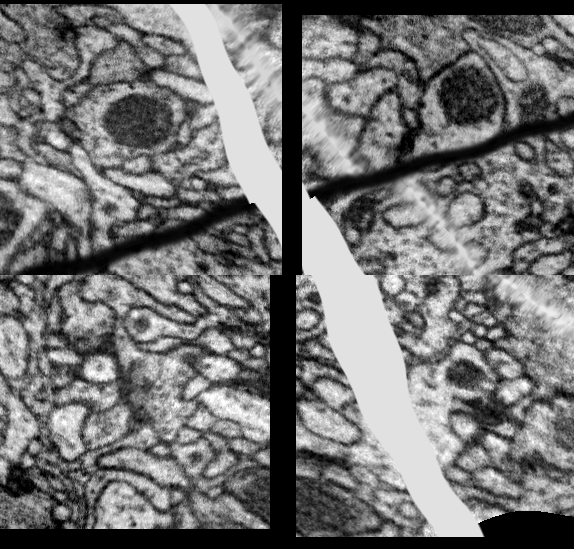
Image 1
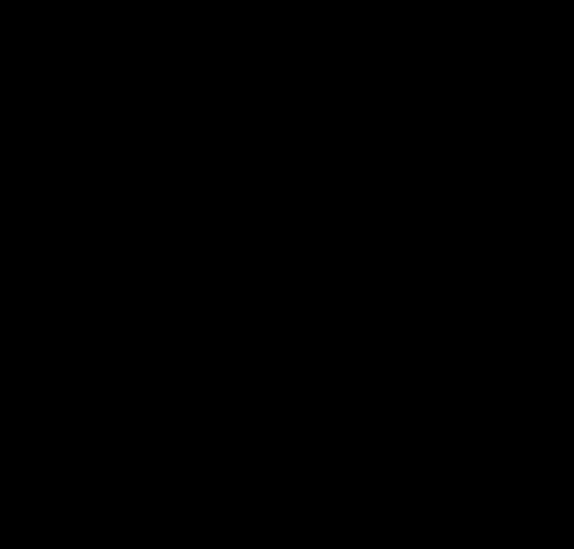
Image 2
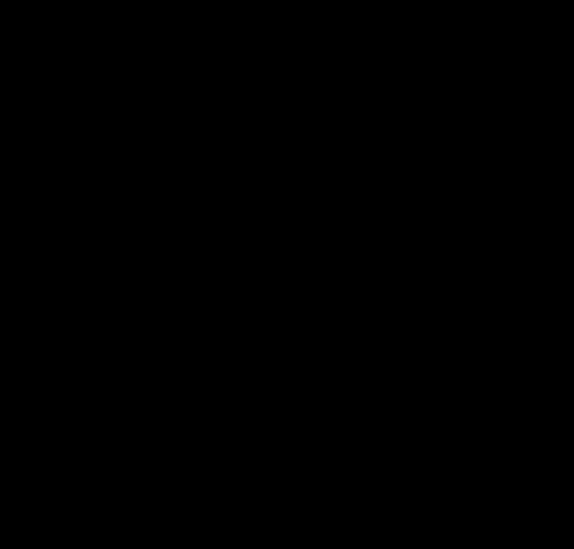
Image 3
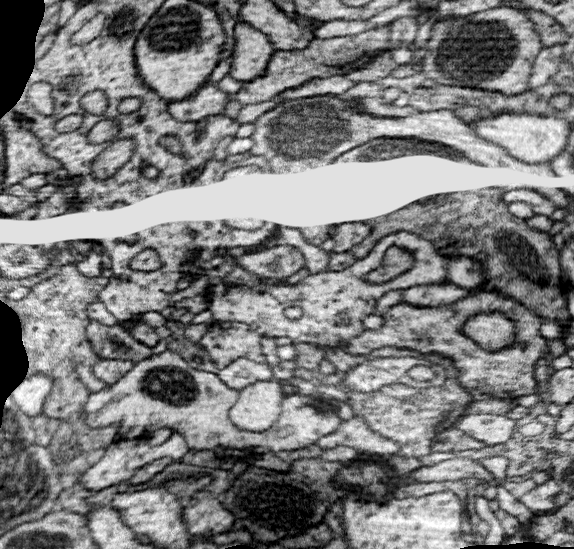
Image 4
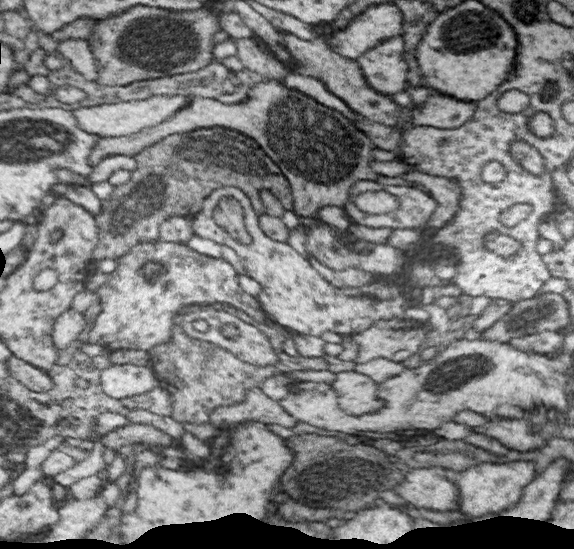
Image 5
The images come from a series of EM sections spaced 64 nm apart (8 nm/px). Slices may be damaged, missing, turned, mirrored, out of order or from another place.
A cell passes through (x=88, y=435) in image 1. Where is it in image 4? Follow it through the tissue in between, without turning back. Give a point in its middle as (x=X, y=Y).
(x=454, y=441)

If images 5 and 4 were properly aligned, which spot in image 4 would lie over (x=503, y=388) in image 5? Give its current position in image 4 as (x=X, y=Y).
(x=134, y=412)

